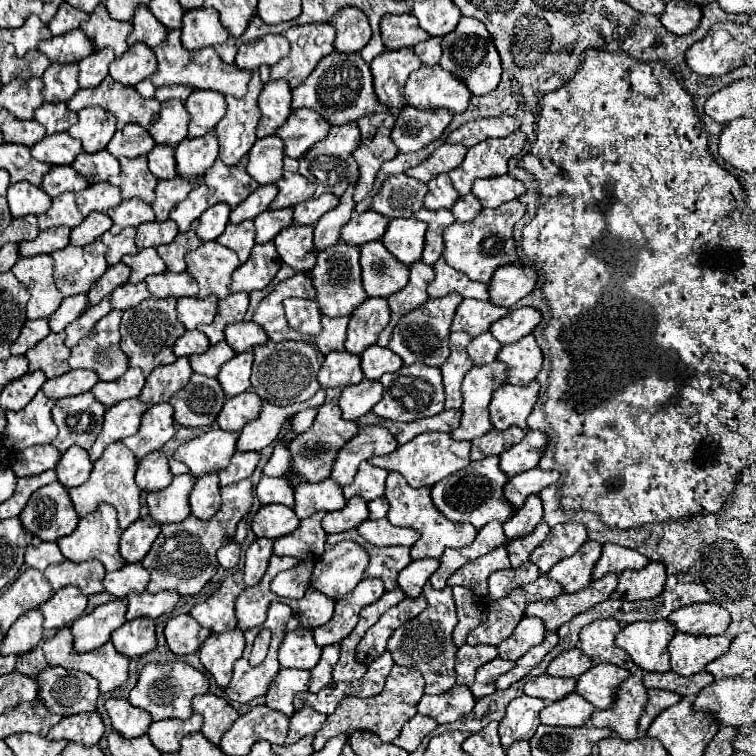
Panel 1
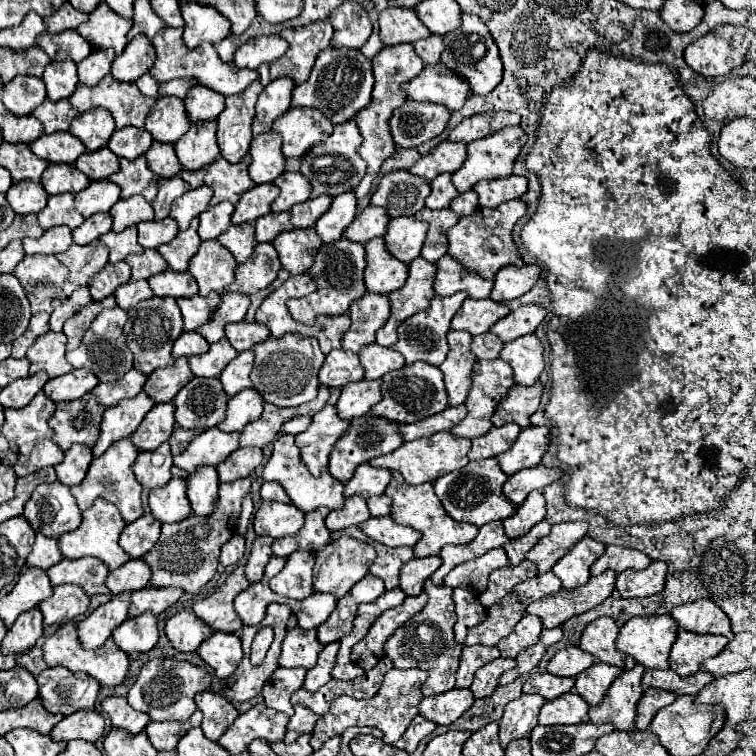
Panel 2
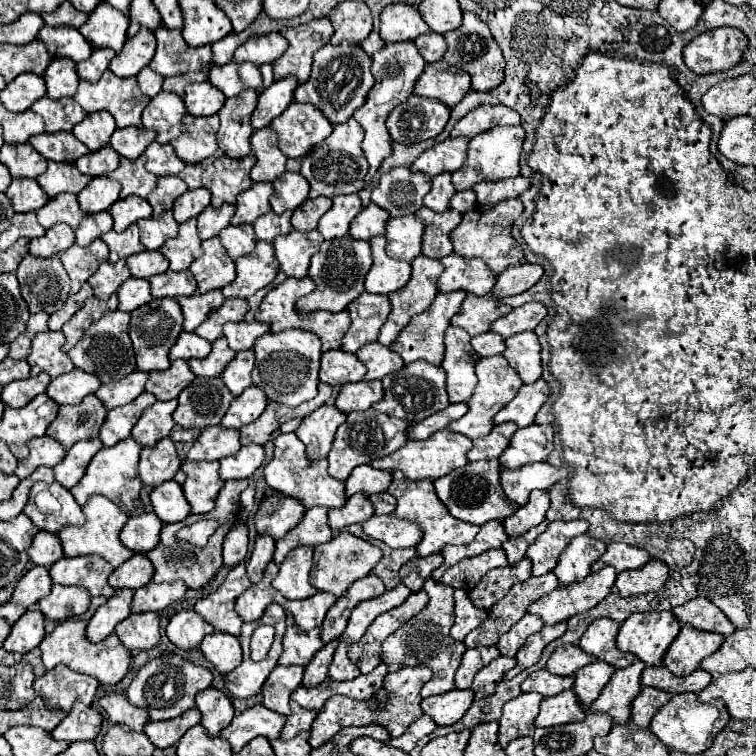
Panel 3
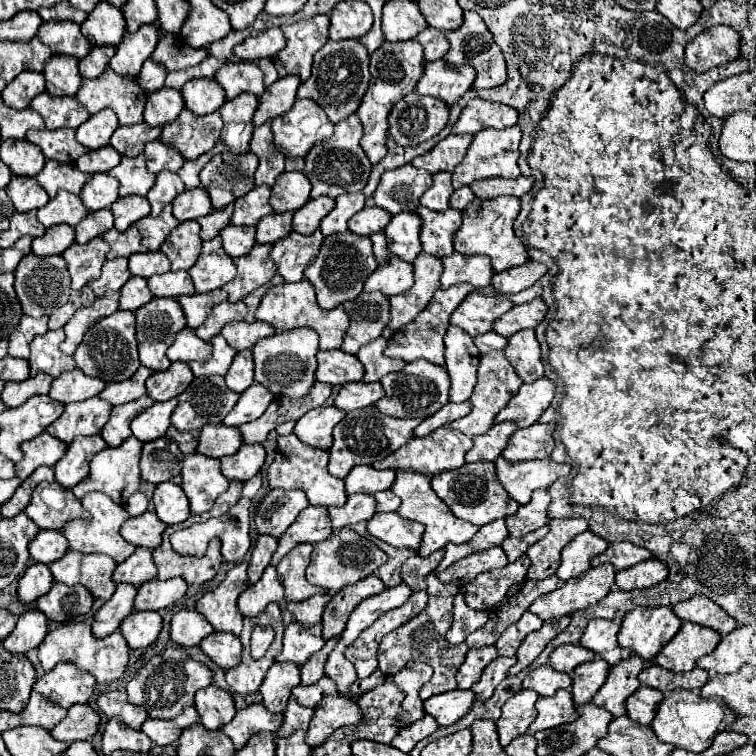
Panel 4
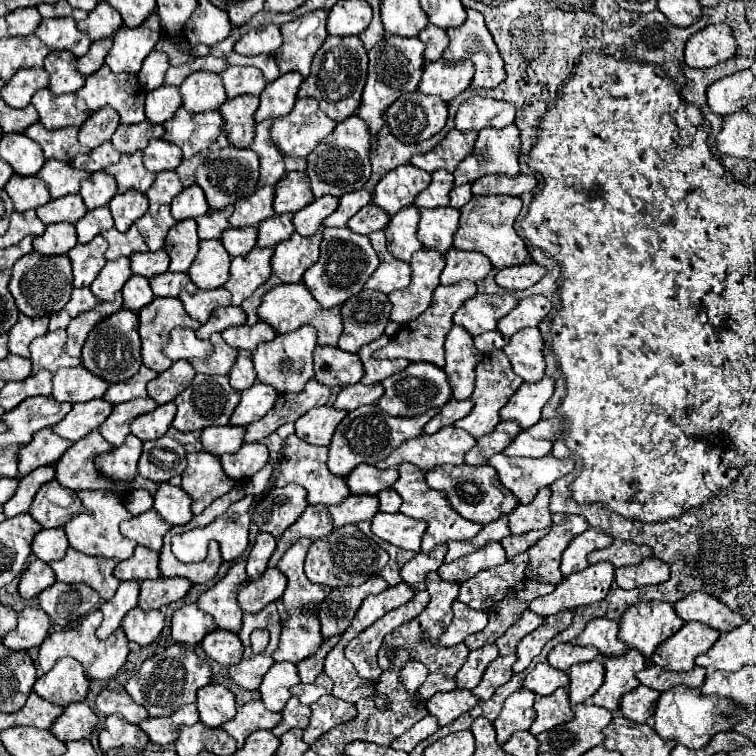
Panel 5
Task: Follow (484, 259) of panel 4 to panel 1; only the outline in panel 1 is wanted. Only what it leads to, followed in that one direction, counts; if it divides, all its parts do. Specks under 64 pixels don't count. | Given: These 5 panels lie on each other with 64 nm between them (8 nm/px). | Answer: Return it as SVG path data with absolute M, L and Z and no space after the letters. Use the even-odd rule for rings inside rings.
M444 258L436 260L434 272L436 272L436 278L434 278L434 282L428 286L430 298L440 298L440 296L458 292L458 294L462 294L464 298L488 300L488 284L470 280L470 278L464 276L462 272L454 270L452 266L448 266L448 262L446 262Z

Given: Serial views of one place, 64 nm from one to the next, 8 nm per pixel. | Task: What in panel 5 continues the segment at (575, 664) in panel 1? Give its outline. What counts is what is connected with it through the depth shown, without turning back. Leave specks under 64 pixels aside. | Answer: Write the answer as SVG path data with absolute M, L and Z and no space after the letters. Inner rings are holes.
M560 644L548 654L548 664L568 672L570 666L580 664L580 662L590 662L596 660L600 652L592 646L578 646L578 644Z

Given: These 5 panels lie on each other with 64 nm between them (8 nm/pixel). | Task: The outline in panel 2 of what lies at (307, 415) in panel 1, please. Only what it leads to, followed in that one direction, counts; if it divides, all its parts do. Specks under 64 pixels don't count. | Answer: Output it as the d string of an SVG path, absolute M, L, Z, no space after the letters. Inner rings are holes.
M296 416L292 420L288 420L284 426L282 426L282 432L284 434L300 434L308 428L308 422L310 422L310 416Z

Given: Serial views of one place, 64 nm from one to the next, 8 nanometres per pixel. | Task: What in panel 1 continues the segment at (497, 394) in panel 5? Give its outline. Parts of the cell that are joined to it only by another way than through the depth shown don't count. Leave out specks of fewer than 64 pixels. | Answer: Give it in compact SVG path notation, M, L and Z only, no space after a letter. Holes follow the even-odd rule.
M492 362L484 366L474 366L462 382L462 420L456 430L452 430L454 440L474 440L484 436L490 428L490 400L492 392L504 386L508 380L508 366L504 362Z

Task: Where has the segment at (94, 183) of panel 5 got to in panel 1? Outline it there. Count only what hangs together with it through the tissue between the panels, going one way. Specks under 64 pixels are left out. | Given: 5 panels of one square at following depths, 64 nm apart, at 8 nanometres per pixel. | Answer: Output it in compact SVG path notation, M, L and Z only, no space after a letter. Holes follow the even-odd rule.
M100 182L100 184L90 184L82 192L76 194L76 204L78 210L88 216L90 212L108 212L110 208L116 208L122 202L120 190L112 186L110 182Z

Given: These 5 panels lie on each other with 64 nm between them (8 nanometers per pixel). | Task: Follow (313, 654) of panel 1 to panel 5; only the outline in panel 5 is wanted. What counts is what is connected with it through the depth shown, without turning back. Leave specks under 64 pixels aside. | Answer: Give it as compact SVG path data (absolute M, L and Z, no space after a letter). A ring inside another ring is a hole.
M300 538L292 548L288 548L288 552L280 558L278 562L278 568L286 574L288 578L288 586L282 594L282 602L286 606L286 612L288 612L288 618L284 620L284 626L282 626L282 634L280 634L280 644L276 648L276 652L272 654L272 658L276 662L294 662L298 664L300 660L312 656L320 644L322 644L322 634L320 634L320 620L318 616L310 610L310 606L314 604L320 604L328 594L330 594L330 586L322 586L322 584L312 584L306 574L304 574L304 560L306 560L306 554L308 554L308 548L310 548L312 540L308 538Z

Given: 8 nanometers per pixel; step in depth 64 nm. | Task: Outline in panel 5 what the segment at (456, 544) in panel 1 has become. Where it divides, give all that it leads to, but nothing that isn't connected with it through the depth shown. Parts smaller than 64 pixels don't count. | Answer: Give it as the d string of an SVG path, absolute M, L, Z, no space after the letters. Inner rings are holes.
M400 464L398 472L400 472L400 478L394 484L394 490L404 500L402 506L400 506L400 512L404 512L410 518L418 518L418 520L426 520L428 522L428 528L426 528L426 532L422 536L422 552L430 552L434 546L446 544L450 540L468 540L468 538L472 538L474 534L478 534L482 530L482 524L476 524L476 522L470 522L470 520L462 518L452 508L452 504L448 504L450 500L446 498L446 492L428 488L426 482L424 482L424 472L418 466L414 466L414 464Z

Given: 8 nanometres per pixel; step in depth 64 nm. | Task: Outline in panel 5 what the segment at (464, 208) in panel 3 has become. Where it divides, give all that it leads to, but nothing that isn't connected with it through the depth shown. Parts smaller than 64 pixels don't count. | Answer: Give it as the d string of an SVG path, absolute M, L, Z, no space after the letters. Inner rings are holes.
M462 184L462 186L454 186L452 188L452 192L450 192L450 206L452 208L462 208L464 204L468 204L470 202L470 198L472 198L472 184Z

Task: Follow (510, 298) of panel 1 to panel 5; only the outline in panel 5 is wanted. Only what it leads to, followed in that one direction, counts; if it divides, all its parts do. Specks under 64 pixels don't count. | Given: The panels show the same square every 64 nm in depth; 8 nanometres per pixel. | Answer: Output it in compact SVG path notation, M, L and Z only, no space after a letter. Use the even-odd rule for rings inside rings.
M526 262L520 266L510 266L510 268L502 268L496 274L496 284L516 292L516 290L524 290L530 288L532 284L536 284L542 276L546 274L546 268L536 264L536 262Z

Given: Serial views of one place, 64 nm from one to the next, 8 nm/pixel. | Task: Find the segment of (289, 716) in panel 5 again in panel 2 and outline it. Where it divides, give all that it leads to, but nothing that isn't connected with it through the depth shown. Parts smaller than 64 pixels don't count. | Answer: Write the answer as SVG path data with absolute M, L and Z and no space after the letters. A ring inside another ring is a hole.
M296 704L294 706L294 716L290 718L288 726L286 726L286 736L284 736L284 742L294 742L300 734L306 734L306 732L312 732L314 730L314 724L318 720L318 714L314 714L310 708L306 706L300 706Z

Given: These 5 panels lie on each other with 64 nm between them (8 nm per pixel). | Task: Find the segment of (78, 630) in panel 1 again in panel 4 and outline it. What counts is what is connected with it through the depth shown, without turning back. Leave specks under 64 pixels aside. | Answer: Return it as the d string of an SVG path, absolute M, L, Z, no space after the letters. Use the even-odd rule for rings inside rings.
M118 584L114 596L96 612L96 620L92 624L92 634L96 638L110 636L120 622L134 610L134 596L138 588L132 584Z

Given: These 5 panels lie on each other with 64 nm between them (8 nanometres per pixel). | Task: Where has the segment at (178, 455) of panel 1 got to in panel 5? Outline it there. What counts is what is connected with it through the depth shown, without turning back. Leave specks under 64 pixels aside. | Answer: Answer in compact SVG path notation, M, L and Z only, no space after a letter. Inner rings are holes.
M210 426L202 432L202 446L206 452L222 456L222 454L232 454L244 444L244 426Z

